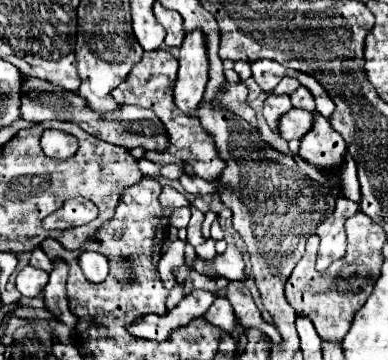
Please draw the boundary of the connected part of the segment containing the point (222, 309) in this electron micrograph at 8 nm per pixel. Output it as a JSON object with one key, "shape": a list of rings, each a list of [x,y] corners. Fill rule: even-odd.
{"shape":[[[218,298],[208,310],[206,314],[202,316],[206,322],[226,330],[228,334],[236,334],[236,318],[234,318],[234,312],[232,312],[232,306],[226,298]]]}

